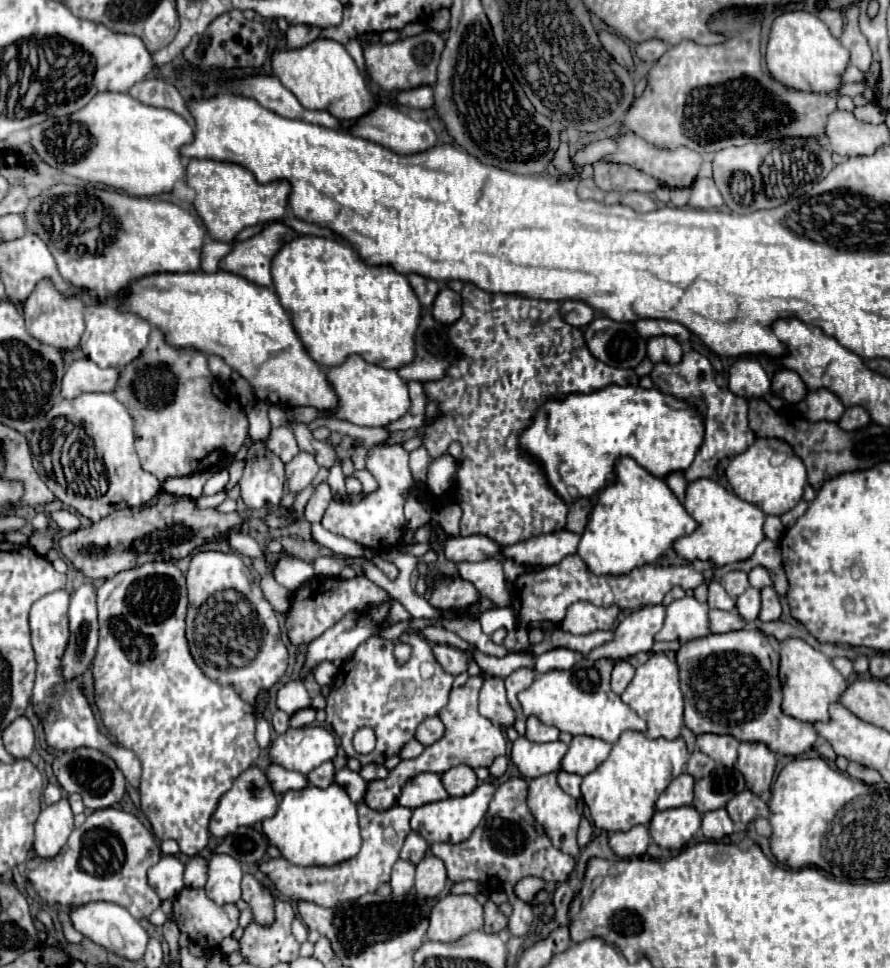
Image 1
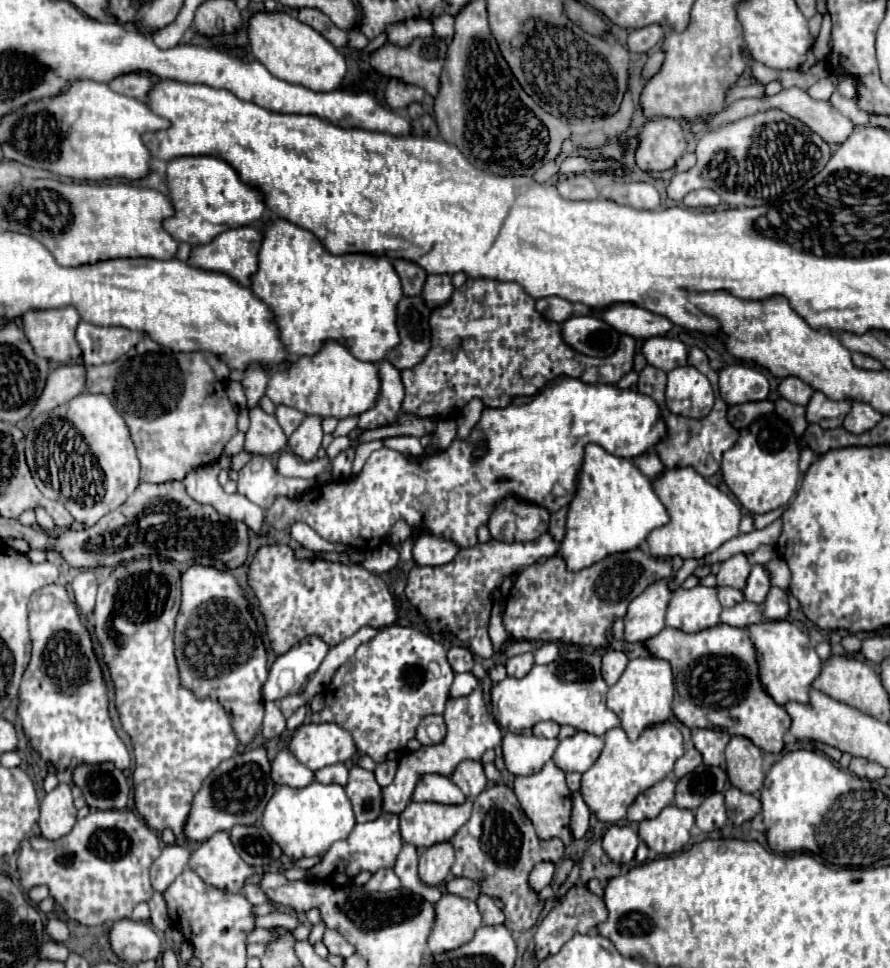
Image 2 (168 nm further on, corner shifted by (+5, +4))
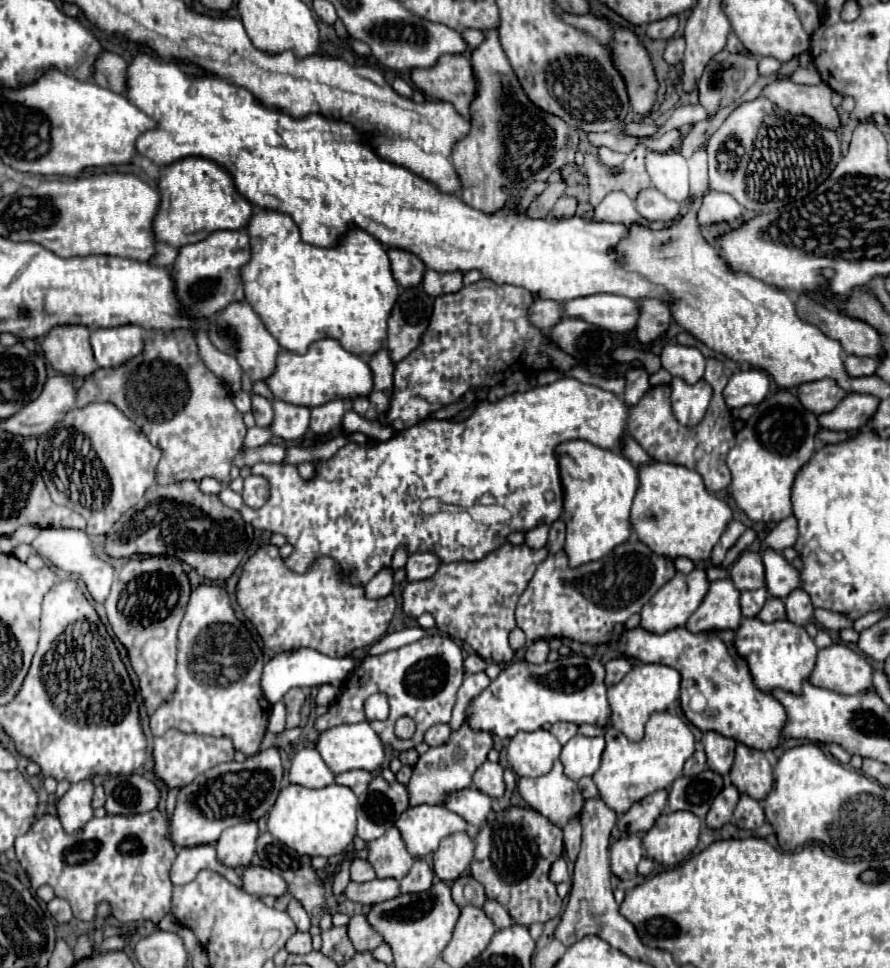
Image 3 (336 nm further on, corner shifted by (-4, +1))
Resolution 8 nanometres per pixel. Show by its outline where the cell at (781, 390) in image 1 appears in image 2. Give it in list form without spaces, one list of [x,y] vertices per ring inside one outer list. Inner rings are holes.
[[[790,376],[790,378],[784,378],[784,382],[782,382],[780,388],[778,388],[778,394],[780,394],[782,398],[794,402],[794,404],[806,406],[806,404],[810,402],[814,390],[812,390],[808,384],[804,384],[800,378]]]

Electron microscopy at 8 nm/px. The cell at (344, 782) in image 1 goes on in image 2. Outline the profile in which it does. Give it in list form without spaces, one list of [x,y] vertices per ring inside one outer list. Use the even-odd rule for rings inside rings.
[[[360,766],[350,768],[350,778],[346,786],[346,794],[352,802],[356,822],[368,822],[376,820],[376,816],[382,816],[382,788],[378,786],[374,772],[368,772]]]

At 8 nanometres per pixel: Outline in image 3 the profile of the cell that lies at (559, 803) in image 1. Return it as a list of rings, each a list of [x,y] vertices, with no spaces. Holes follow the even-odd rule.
[[[557,761],[549,775],[537,779],[519,779],[521,797],[553,825],[565,829],[567,823],[581,815],[585,799],[573,779],[563,773],[563,765]]]

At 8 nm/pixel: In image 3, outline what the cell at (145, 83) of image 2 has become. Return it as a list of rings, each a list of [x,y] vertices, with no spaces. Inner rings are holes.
[[[105,51],[105,55],[101,55],[101,63],[97,63],[97,79],[93,81],[105,89],[111,89],[113,93],[125,93],[127,69],[129,63],[123,57]]]

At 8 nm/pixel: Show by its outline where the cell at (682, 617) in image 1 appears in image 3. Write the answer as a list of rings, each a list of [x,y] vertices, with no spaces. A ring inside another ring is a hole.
[[[719,579],[709,585],[709,591],[697,611],[689,617],[685,629],[691,633],[711,633],[737,629],[741,625],[739,591],[731,579]]]

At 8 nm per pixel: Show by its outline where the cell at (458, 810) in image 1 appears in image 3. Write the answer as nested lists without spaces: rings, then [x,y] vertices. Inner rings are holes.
[[[443,805],[409,807],[395,825],[413,857],[425,857],[427,853],[437,851],[441,839],[469,831],[469,823]]]

